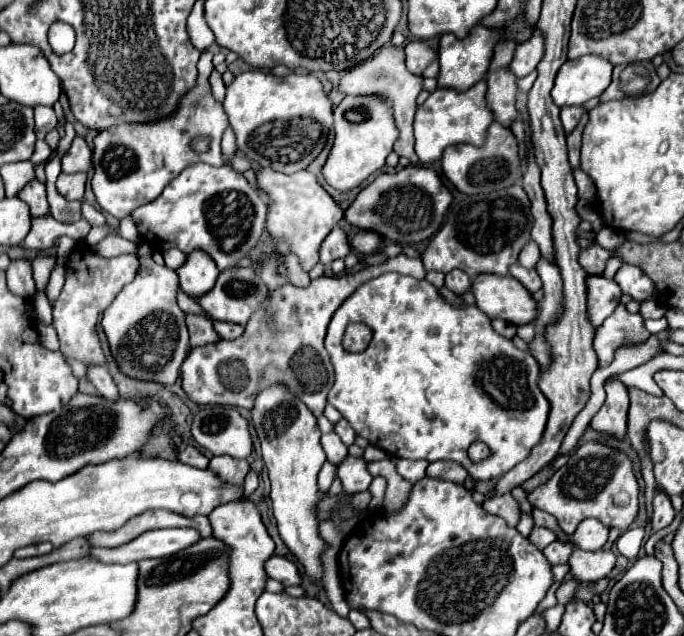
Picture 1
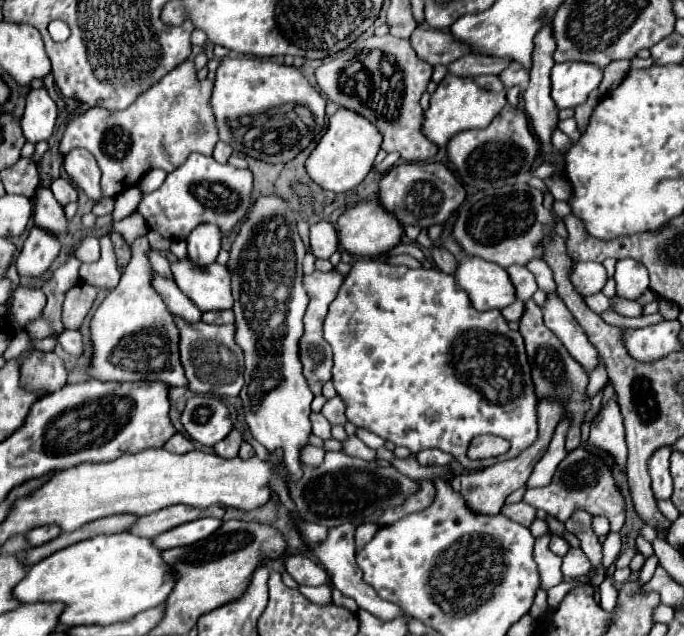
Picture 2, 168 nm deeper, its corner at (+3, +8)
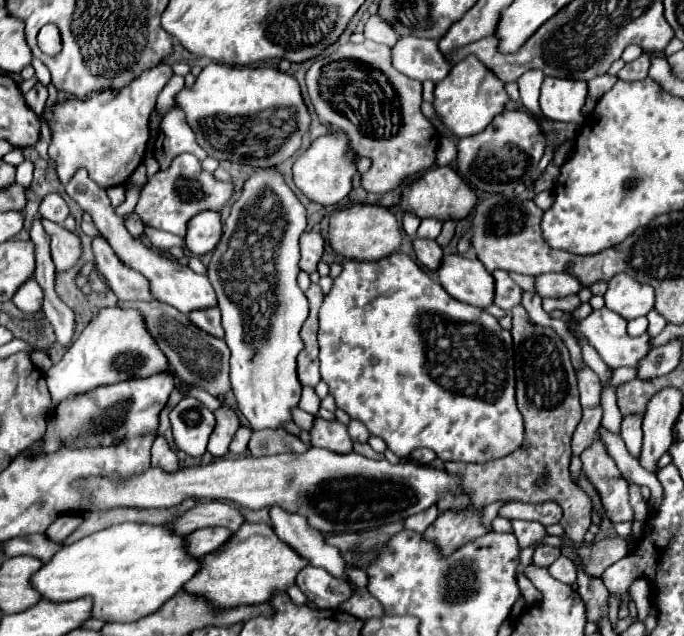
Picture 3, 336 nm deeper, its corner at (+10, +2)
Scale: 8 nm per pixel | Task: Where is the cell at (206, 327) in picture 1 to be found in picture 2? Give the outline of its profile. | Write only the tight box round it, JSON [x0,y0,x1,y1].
[153,273,201,325]

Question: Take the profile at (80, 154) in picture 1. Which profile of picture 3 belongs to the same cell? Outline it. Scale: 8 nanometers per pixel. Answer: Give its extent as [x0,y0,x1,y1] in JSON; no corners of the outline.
[66,169,216,313]

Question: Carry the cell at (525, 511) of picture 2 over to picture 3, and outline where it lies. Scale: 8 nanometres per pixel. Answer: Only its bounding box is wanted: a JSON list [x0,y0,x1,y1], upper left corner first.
[512,521,548,549]

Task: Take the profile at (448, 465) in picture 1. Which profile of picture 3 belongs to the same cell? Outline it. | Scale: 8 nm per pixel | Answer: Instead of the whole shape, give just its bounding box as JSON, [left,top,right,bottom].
[410,447,436,465]

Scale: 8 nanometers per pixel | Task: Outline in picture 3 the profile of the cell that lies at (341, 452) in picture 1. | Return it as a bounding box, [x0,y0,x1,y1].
[292,407,314,431]

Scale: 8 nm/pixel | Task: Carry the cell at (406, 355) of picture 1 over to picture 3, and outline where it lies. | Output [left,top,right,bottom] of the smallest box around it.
[320,253,524,463]

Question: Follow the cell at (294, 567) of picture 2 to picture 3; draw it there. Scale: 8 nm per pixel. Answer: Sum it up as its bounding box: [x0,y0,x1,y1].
[296,567,352,609]

